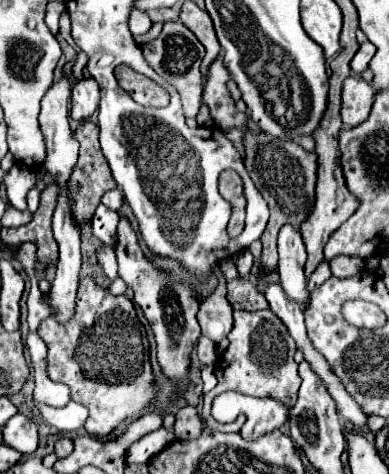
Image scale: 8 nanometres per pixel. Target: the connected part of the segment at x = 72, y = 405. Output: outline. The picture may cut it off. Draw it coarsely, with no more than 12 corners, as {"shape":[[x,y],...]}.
{"shape":[[69,401],[55,409],[39,405],[41,417],[55,429],[81,431],[89,411]]}

